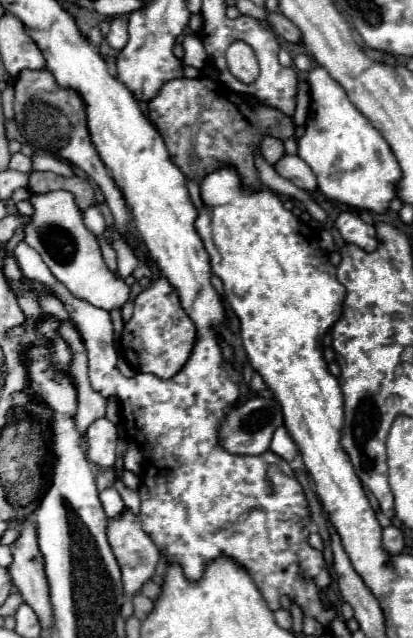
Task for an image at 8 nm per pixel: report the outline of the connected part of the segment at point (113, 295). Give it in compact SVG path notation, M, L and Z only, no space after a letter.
M51 191L45 195L33 193L31 203L35 207L33 223L25 225L25 243L31 245L51 269L51 273L79 299L89 301L95 307L111 311L123 307L129 299L129 287L115 279L107 269L97 237L83 225L83 215L77 209L69 191Z

